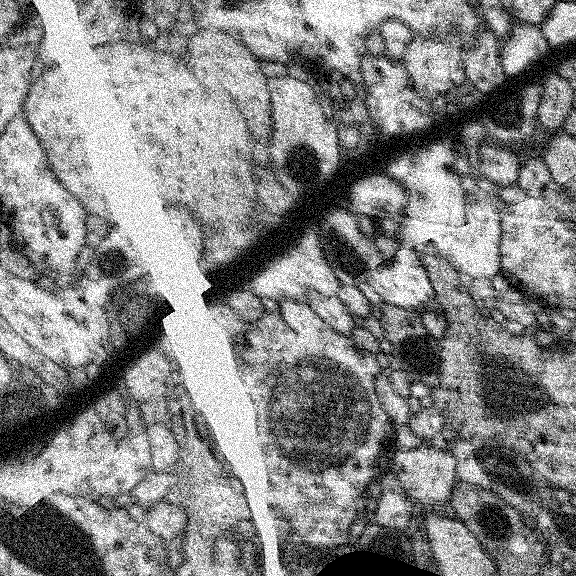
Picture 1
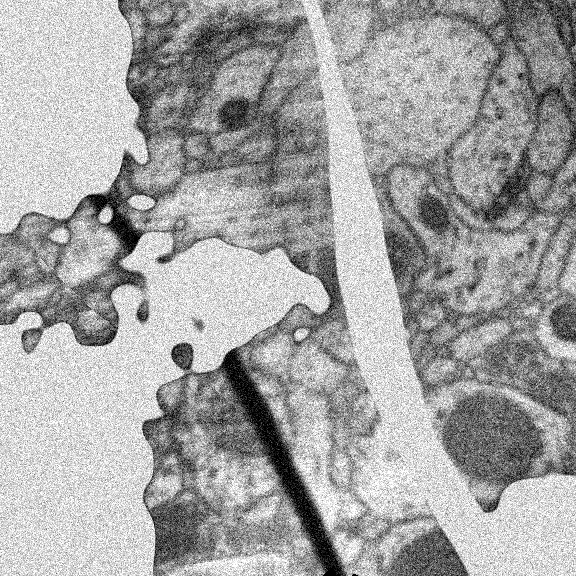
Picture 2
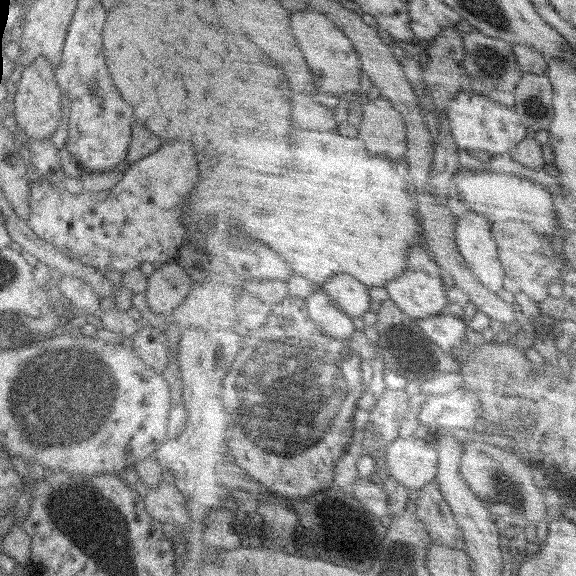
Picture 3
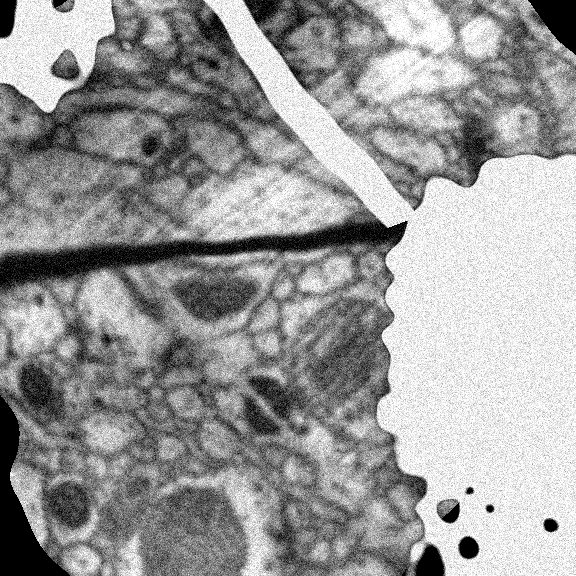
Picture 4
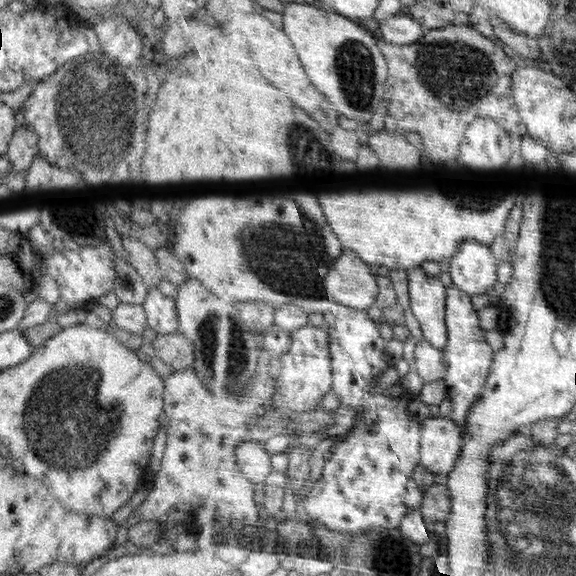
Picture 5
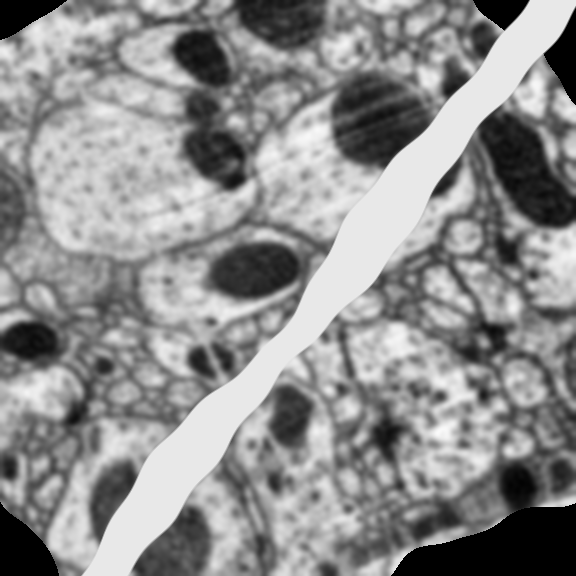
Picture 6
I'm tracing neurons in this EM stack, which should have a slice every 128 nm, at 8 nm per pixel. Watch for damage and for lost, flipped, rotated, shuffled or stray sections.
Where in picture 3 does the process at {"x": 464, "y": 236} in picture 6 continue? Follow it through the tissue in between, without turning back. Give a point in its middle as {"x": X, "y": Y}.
{"x": 476, "y": 239}

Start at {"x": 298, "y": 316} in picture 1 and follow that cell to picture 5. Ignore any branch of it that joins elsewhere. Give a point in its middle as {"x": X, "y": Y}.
{"x": 383, "y": 470}

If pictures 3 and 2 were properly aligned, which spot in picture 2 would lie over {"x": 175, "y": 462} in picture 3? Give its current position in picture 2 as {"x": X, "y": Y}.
{"x": 336, "y": 512}

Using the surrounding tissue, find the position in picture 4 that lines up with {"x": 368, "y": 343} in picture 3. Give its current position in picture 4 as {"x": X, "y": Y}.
{"x": 360, "y": 256}

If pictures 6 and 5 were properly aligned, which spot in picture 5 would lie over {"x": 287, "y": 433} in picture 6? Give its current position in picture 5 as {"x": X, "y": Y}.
{"x": 234, "y": 400}

